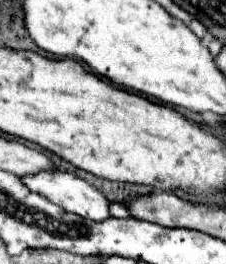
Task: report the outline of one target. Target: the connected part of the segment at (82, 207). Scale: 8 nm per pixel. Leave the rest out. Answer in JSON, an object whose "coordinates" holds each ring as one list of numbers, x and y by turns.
{"coordinates":[[61,170,39,172,23,178,23,184,29,186,31,192,43,194,63,210,77,214,81,218,89,220,111,218,109,212,111,200,103,196,95,186,87,184,83,178,71,172,61,172]]}

